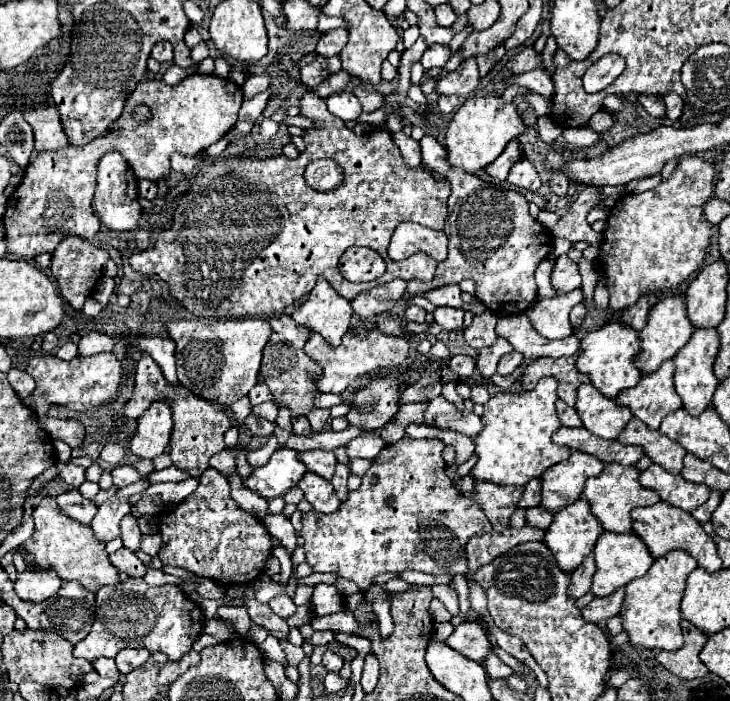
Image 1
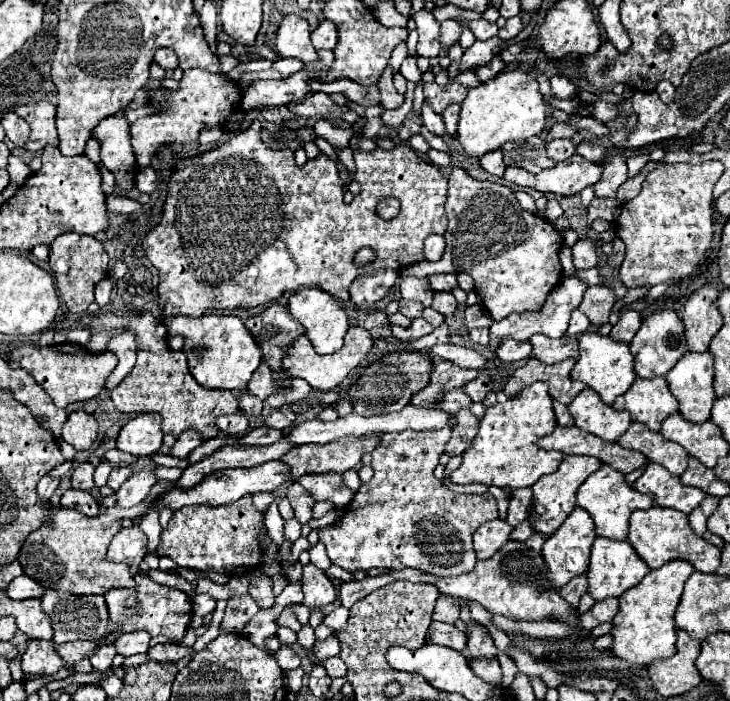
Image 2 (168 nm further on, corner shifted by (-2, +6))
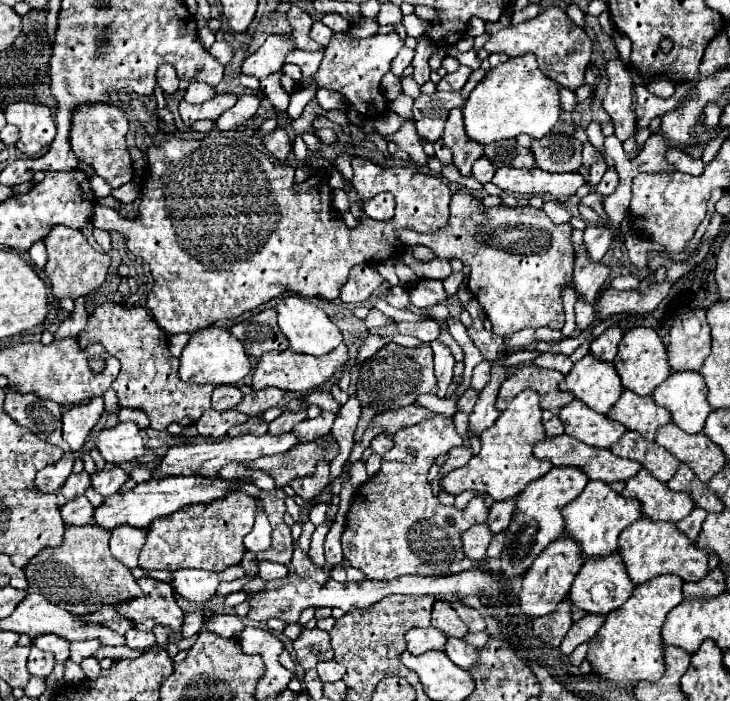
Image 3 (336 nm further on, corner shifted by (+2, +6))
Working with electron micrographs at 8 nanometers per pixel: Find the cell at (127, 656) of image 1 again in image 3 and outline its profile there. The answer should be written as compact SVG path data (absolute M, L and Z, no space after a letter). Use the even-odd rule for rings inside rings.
M132 627L124 637L126 637L126 647L130 647L130 649L146 649L146 647L154 647L154 643L156 643L154 633L138 631L136 627Z

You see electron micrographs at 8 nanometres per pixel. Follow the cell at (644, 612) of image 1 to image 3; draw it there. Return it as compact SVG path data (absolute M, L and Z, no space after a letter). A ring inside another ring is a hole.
M670 573L654 577L654 581L646 581L646 585L638 585L622 607L614 609L614 613L608 613L600 631L590 639L590 649L586 655L594 673L620 685L658 681L664 673L664 641L660 631L668 611L672 611L684 599L682 585L684 581L670 577Z

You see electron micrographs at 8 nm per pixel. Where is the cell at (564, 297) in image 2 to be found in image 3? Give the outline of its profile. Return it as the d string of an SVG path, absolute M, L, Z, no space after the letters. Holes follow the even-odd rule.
M580 229L572 231L570 243L576 249L576 263L574 263L574 277L572 277L576 297L586 303L594 303L598 291L602 289L604 281L608 279L608 267L602 263L588 261L586 251L582 247L582 231Z

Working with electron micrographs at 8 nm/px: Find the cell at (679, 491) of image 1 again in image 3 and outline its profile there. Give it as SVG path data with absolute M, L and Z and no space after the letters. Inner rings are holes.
M640 469L638 475L626 481L622 495L642 501L642 513L646 517L672 523L690 515L696 507L694 501L690 501L690 493L674 493L666 489L666 483L650 477L646 469Z

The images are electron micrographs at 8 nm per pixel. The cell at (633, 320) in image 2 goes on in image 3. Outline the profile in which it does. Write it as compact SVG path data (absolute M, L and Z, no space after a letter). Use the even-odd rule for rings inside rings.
M608 327L598 339L594 339L594 343L590 345L590 353L596 355L598 359L614 361L616 353L618 353L620 339L622 339L622 329L620 327Z

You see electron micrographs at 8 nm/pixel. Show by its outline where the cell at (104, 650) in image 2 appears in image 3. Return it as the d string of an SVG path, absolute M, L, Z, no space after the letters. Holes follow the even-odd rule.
M94 639L92 641L74 641L74 643L70 643L70 659L74 663L82 663L82 659L92 657L100 647L102 647L102 643L94 641Z

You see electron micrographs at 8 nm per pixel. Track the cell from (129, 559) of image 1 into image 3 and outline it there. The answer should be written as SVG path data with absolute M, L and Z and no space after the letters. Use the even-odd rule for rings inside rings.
M120 525L120 527L112 529L110 551L120 563L134 569L134 567L138 567L138 553L140 553L144 541L146 541L146 529Z

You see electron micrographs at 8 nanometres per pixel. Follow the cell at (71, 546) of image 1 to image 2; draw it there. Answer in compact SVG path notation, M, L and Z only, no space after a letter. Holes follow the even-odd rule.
M58 507L52 509L50 517L54 525L42 525L30 533L18 557L30 579L38 581L44 589L62 589L74 595L104 595L110 589L136 585L128 565L116 565L106 559L106 549L122 529L120 519L126 517L126 509L108 507L98 517L82 517L74 509Z

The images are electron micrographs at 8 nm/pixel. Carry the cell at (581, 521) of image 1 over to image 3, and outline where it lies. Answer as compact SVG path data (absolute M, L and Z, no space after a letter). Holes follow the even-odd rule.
M558 537L558 541L554 541L554 545L548 545L534 561L534 565L526 571L524 579L522 579L522 591L520 591L520 607L524 615L530 617L540 617L540 615L548 615L556 609L556 605L560 603L560 599L564 599L570 591L570 585L574 581L574 577L578 575L578 569L584 565L582 557L578 557L578 545L574 545L574 541L570 541L570 537Z

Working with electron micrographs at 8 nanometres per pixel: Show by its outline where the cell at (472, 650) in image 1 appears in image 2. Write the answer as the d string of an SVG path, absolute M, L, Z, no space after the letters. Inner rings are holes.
M432 621L428 633L426 633L426 643L434 643L434 645L444 645L456 651L462 651L466 647L466 633L458 631L454 625L450 623L438 623Z

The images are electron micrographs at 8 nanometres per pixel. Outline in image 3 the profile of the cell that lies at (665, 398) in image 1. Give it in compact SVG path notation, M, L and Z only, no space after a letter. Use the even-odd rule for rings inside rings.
M628 389L622 391L620 399L608 411L608 417L620 421L626 429L638 431L644 439L654 441L656 429L670 421L670 411L654 405L654 397L638 397L638 393L630 393Z

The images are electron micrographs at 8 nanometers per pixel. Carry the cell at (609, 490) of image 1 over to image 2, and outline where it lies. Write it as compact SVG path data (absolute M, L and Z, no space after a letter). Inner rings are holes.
M602 465L596 473L592 473L582 483L582 487L576 493L576 503L584 511L588 511L590 517L594 519L594 531L596 531L598 537L606 537L606 539L614 539L614 541L626 541L626 537L628 537L628 519L630 519L632 511L650 509L654 505L654 497L638 493L632 485L628 485L624 481L624 475L614 473L614 469L606 469Z

